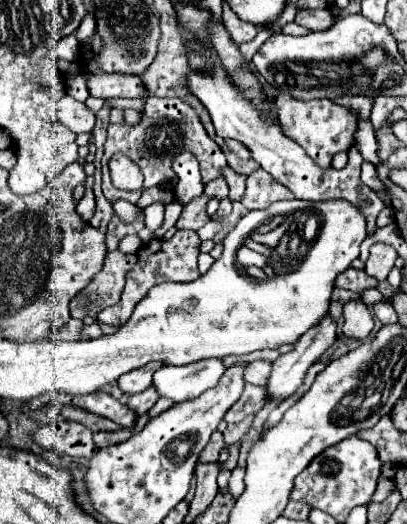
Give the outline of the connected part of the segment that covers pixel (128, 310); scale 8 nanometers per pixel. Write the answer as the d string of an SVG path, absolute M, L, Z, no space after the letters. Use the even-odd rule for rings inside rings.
M177 230L169 240L153 238L151 242L143 244L137 252L135 268L131 268L131 272L127 272L127 282L125 282L125 290L121 294L121 300L115 306L99 312L99 316L95 320L119 328L131 318L137 302L141 302L145 298L145 294L159 282L193 282L193 280L197 280L201 276L197 270L199 244L201 244L201 240L193 230Z

